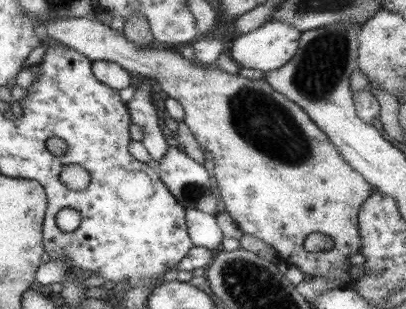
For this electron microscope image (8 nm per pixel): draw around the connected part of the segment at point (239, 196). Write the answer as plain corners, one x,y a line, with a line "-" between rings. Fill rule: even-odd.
91,17
53,18
43,22
43,25
47,35
90,61
104,61
106,64
114,62
130,74
154,78
161,84
163,92
182,106
182,121
199,147
213,157
213,178
225,205
224,212
227,212
242,234
255,236
257,240
269,244
277,252
279,260
293,264
302,274
338,283
341,288
351,289
354,286
356,280
350,278
348,271
352,265
347,258
359,253
357,216
361,204
374,191
341,159
325,134
311,122
300,106
273,90
262,78
248,79
217,68
199,67
172,50
137,47
123,33
-
311,232
329,236
333,247
318,253
305,251
303,240

